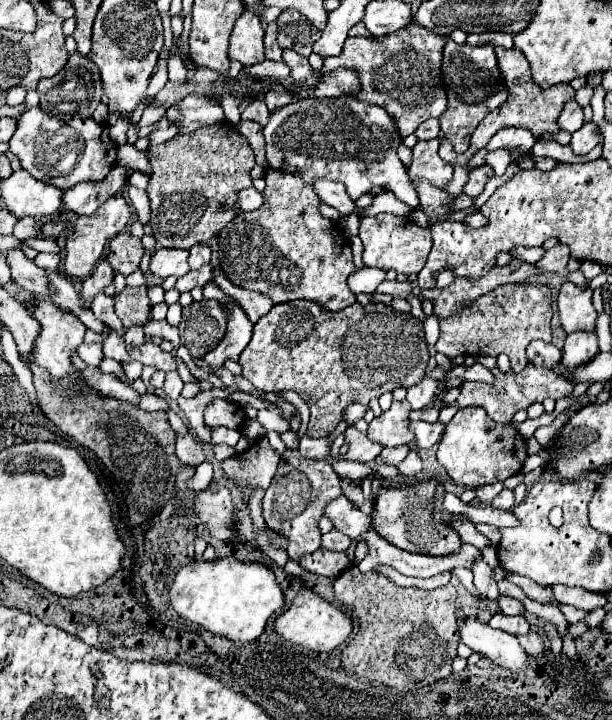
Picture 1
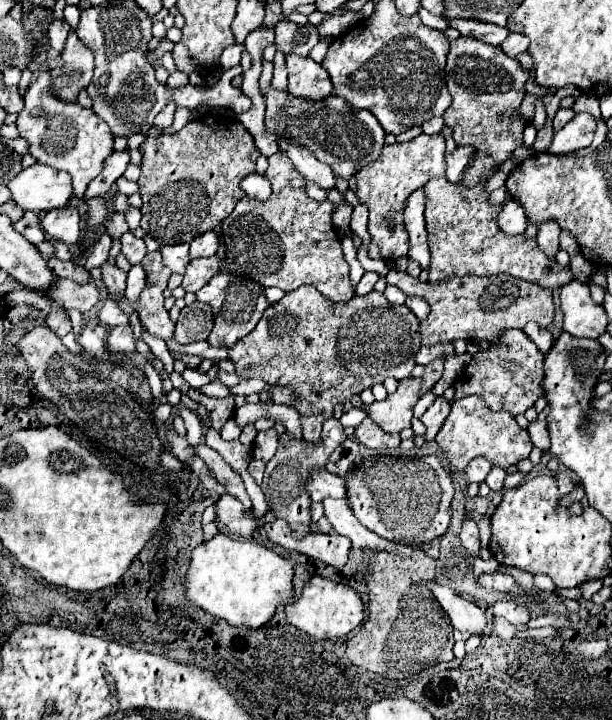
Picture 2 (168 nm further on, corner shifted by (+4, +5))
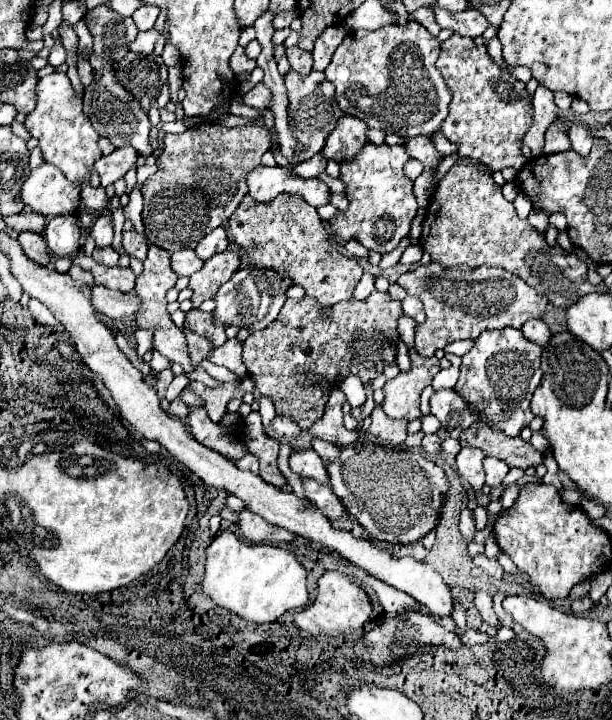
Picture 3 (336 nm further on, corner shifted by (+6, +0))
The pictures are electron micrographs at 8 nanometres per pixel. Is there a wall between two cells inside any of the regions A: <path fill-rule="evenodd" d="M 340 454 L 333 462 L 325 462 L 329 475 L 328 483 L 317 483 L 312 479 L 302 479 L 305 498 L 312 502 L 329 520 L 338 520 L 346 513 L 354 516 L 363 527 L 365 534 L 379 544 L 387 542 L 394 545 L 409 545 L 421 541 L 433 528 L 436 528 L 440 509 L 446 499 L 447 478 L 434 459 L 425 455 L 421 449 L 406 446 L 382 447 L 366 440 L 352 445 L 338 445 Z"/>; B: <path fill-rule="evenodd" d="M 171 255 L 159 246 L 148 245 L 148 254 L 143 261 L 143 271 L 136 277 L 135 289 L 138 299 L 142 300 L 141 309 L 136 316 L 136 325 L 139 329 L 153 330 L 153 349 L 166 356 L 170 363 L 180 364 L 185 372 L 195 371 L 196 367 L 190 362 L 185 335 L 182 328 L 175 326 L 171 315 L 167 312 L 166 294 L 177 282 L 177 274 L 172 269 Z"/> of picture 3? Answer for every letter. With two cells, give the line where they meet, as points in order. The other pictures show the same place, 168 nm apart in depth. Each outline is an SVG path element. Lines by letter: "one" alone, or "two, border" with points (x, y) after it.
A: two, border (328, 482), (332, 492), (342, 503), (346, 512)
B: one

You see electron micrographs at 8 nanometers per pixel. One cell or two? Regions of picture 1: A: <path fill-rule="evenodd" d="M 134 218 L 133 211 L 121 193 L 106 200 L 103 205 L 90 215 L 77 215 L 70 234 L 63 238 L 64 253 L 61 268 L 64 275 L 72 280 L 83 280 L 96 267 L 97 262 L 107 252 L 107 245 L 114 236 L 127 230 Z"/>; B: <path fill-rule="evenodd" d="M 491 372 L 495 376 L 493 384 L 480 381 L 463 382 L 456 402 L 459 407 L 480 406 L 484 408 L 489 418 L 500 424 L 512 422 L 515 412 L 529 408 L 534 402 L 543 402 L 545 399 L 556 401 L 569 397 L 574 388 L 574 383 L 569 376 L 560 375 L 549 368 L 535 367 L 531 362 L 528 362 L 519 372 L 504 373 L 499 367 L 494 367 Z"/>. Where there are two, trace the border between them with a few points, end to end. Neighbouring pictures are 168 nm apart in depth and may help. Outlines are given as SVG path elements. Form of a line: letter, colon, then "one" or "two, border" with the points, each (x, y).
A: one
B: one

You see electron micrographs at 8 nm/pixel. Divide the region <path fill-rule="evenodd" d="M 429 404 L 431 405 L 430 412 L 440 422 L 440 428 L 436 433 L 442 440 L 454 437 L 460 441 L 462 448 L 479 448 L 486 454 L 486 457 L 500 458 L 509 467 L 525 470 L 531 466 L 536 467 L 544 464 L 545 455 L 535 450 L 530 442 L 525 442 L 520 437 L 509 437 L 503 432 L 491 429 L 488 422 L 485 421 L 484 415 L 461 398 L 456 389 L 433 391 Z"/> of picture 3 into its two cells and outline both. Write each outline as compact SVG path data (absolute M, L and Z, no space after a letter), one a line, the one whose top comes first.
M456 389L433 391L429 404L430 412L440 422L436 433L442 440L452 437L459 439L463 431L475 423L475 408L461 398Z
M478 410L474 411L474 415L475 423L465 429L458 439L462 448L479 448L486 457L500 458L509 467L522 470L544 464L545 455L535 450L530 442L494 431Z

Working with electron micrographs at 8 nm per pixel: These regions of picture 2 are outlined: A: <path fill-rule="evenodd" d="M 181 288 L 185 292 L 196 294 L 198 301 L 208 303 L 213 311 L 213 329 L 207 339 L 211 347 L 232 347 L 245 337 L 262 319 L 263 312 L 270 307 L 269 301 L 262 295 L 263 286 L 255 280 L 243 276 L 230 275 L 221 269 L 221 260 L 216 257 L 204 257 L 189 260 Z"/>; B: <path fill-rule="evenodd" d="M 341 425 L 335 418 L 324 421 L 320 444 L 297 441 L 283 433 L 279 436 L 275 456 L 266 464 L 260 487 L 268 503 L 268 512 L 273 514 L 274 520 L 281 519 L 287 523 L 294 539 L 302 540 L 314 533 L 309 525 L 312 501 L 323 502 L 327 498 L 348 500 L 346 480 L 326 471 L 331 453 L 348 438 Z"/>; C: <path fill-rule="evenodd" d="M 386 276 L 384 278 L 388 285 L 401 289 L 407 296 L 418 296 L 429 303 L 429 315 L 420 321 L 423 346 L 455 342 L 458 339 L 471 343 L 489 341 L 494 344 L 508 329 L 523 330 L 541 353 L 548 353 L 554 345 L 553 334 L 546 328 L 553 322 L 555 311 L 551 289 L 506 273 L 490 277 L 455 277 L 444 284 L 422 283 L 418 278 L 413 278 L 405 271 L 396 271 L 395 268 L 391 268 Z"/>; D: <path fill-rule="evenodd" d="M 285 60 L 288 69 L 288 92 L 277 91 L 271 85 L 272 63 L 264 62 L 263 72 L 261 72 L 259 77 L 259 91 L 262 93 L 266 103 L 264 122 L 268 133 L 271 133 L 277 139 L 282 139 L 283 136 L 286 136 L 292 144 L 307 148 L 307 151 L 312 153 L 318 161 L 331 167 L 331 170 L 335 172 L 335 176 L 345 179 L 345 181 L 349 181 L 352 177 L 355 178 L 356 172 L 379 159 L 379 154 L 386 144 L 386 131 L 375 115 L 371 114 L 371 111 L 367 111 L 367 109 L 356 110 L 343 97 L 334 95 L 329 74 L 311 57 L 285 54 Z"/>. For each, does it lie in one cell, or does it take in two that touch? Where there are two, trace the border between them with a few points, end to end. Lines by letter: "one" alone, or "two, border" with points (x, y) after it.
A: two, border (221, 269), (207, 281), (196, 294)
B: two, border (325, 470), (314, 470), (306, 482), (307, 494), (312, 500)
C: two, border (545, 328), (531, 320), (523, 329)
D: two, border (288, 93), (294, 96), (313, 99), (322, 99), (332, 94)

